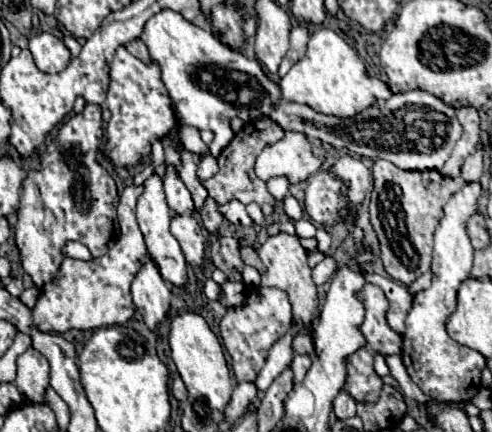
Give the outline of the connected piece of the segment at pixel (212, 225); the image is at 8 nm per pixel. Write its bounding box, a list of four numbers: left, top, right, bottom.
[199,198,223,232]

